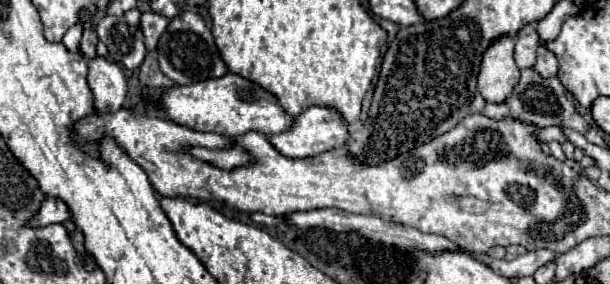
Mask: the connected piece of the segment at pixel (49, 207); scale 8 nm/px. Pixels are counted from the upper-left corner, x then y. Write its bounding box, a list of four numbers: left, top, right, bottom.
[26,199,70,229]

